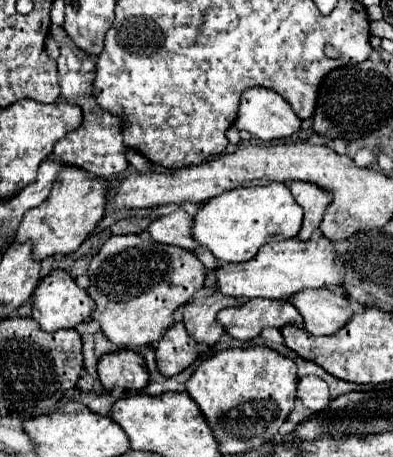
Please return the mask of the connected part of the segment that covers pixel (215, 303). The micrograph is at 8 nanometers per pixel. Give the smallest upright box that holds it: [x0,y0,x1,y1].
[183,291,241,345]

